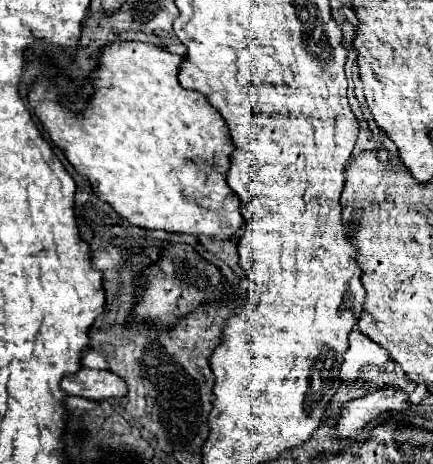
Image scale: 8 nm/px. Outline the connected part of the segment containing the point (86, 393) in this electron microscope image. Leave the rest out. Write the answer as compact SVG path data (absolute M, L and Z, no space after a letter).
M84 366L78 372L64 376L60 386L68 394L90 400L120 398L126 390L124 382L120 382L120 378L116 378L116 374L112 374L110 370L92 370Z

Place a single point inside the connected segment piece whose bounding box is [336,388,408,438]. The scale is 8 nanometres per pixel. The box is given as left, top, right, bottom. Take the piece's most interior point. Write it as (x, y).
(355, 414)

